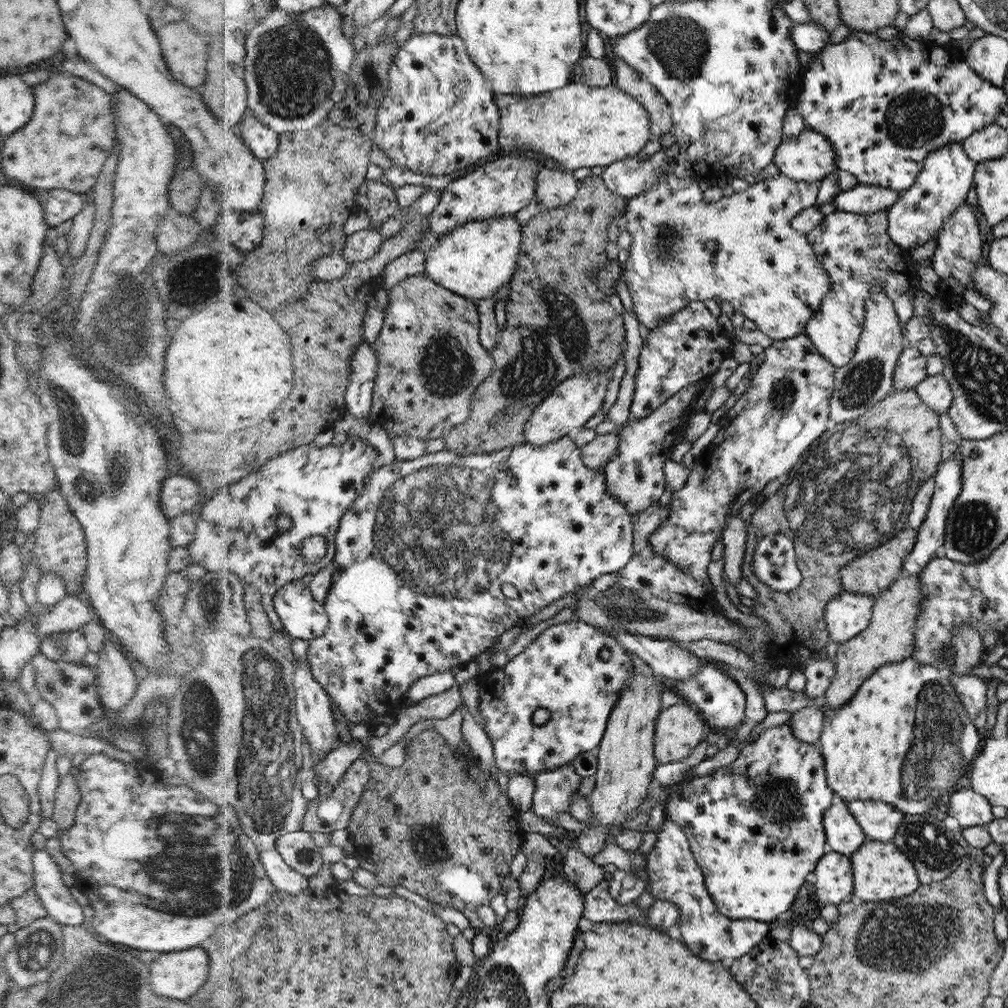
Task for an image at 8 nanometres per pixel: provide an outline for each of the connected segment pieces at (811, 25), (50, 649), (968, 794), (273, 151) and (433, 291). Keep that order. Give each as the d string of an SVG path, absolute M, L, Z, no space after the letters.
M799 16L794 20L791 28L792 42L797 46L797 50L816 54L824 49L828 44L831 33L827 32L823 26L819 26L806 16Z
M74 629L42 638L40 650L53 661L76 663L89 651L89 646L81 629Z
M961 790L950 797L949 816L964 828L982 827L994 820L989 800L973 790Z
M251 113L243 120L239 133L252 152L263 161L270 160L278 154L283 139L282 134L268 128Z
M426 273L403 280L389 291L389 300L385 325L374 346L381 363L371 412L372 420L385 428L391 440L397 436L442 439L469 420L475 390L495 368L495 357L490 356L478 342L480 322L476 304L442 286Z

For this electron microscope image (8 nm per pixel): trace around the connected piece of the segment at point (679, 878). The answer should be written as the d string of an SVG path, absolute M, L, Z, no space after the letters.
M663 820L657 840L649 852L645 853L648 883L645 892L650 892L656 901L665 900L678 907L677 920L682 934L682 942L696 954L712 962L725 958L738 959L751 952L756 945L770 935L770 925L760 920L735 920L720 914L710 898L700 866L692 854L689 840L684 830L674 821Z

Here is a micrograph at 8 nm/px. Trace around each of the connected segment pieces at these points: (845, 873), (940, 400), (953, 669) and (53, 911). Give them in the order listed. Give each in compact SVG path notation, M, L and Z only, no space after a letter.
M828 851L820 857L813 872L816 875L815 892L821 904L839 905L854 899L851 857Z
M942 373L927 376L914 389L918 396L937 413L946 412L953 401L951 386Z
M961 624L954 629L951 646L956 649L956 655L947 674L970 675L970 671L973 671L985 656L980 633L969 624Z
M36 849L33 856L33 889L40 895L47 914L61 925L83 923L83 907L64 885L60 867L45 849Z

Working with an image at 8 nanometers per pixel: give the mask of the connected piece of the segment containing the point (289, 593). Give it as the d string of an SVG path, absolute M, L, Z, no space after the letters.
M301 579L279 590L275 605L286 631L294 638L313 641L323 637L331 628L331 616L325 603L315 597L311 585Z

